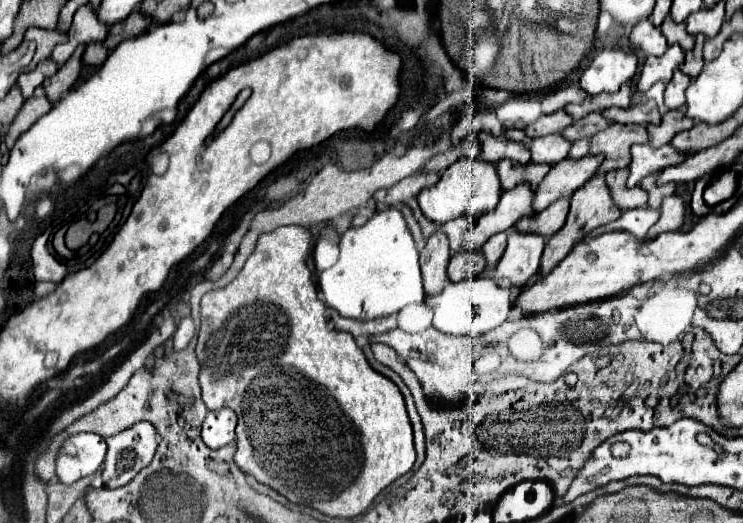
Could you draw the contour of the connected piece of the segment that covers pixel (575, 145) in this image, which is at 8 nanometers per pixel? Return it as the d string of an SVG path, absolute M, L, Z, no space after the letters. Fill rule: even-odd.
M586 138L572 142L570 152L568 152L568 158L582 158L582 156L586 156L586 154L588 154L588 140L586 140Z

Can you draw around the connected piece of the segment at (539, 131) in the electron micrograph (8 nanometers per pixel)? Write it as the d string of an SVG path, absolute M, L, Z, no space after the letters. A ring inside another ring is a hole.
M554 112L554 114L542 114L536 122L528 124L524 128L528 138L538 138L554 132L562 132L568 124L572 124L572 118L566 112Z

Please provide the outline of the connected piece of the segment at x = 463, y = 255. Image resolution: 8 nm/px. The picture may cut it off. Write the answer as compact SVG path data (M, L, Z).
M460 250L458 254L454 254L450 258L450 264L448 264L448 278L450 282L458 282L458 280L470 280L470 278L476 278L484 272L486 268L486 262L484 262L484 256L482 252L474 250Z

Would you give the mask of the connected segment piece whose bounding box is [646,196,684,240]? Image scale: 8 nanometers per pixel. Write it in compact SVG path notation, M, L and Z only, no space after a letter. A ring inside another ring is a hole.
M668 196L662 200L660 206L660 220L648 230L646 238L652 240L662 232L670 232L670 230L678 230L684 222L684 202L678 196Z

